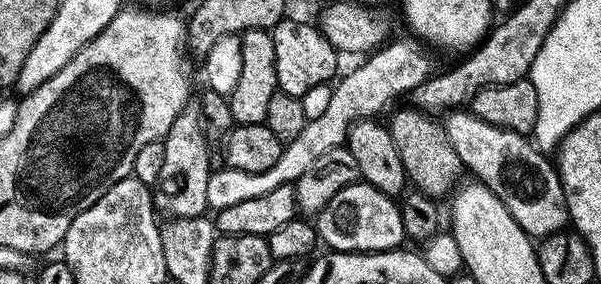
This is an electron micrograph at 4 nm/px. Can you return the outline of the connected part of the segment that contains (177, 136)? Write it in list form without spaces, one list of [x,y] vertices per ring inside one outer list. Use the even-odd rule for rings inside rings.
[[[188,104],[176,116],[172,128],[166,134],[164,139],[164,168],[160,168],[160,176],[156,183],[156,189],[153,191],[154,209],[163,214],[167,219],[176,218],[200,218],[208,210],[208,180],[212,173],[210,166],[210,150],[206,147],[206,138],[208,131],[202,125],[202,111],[197,105]]]

